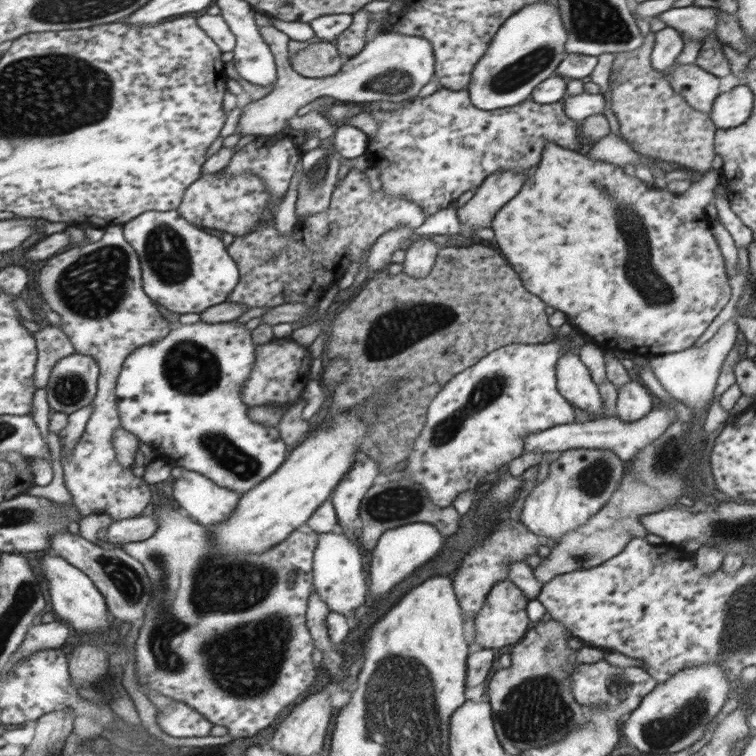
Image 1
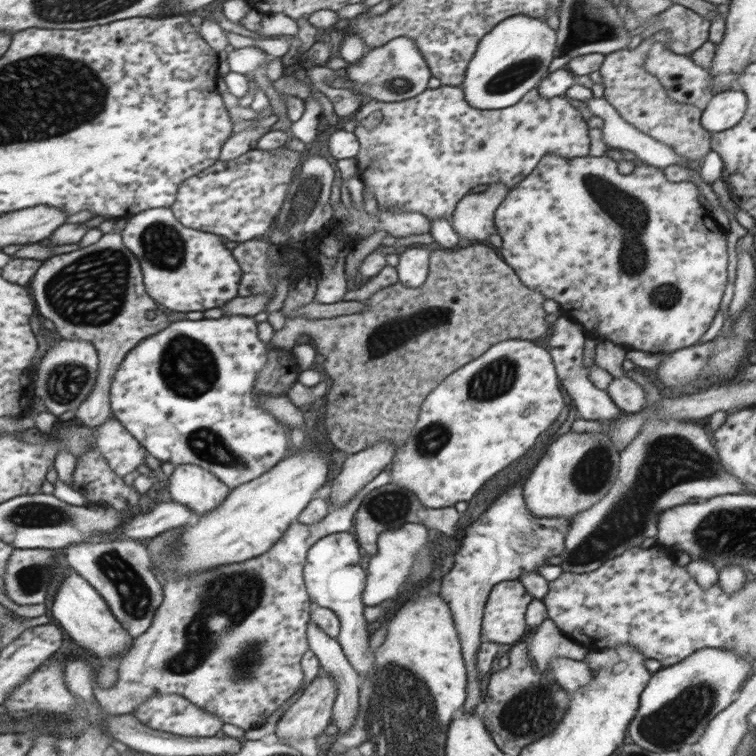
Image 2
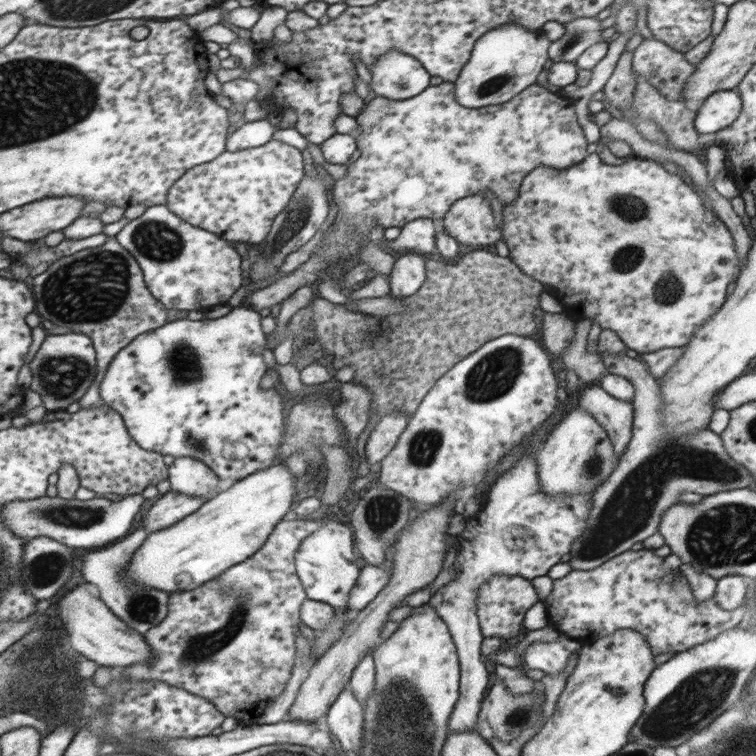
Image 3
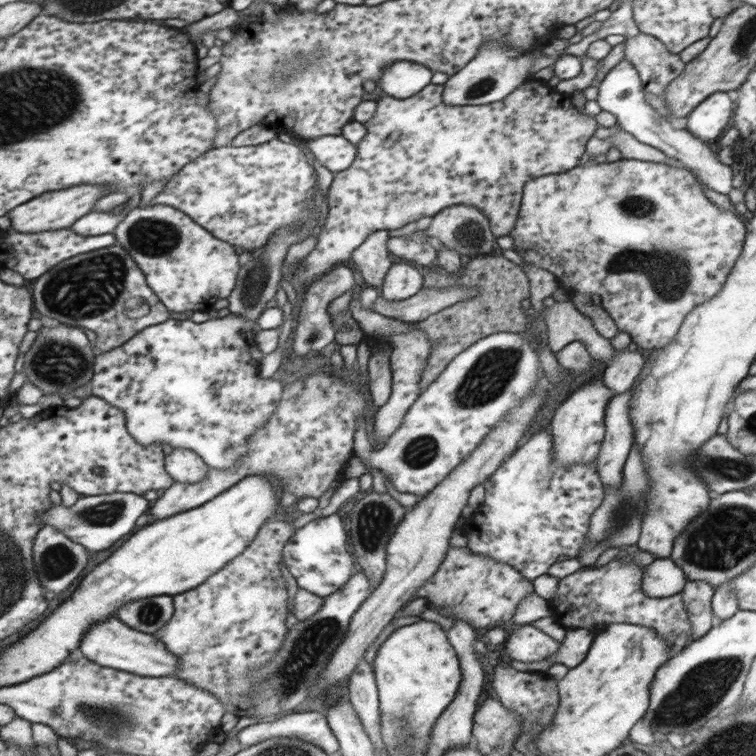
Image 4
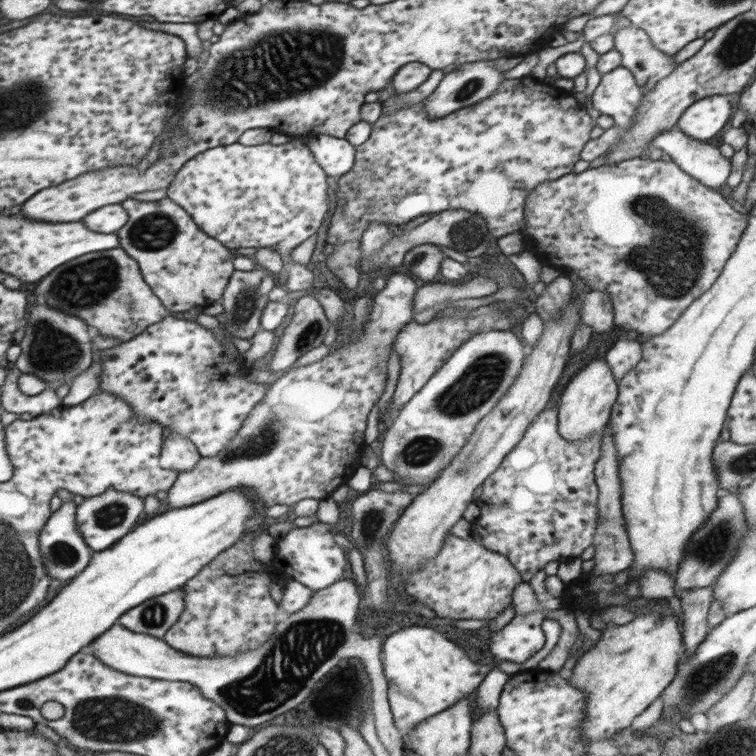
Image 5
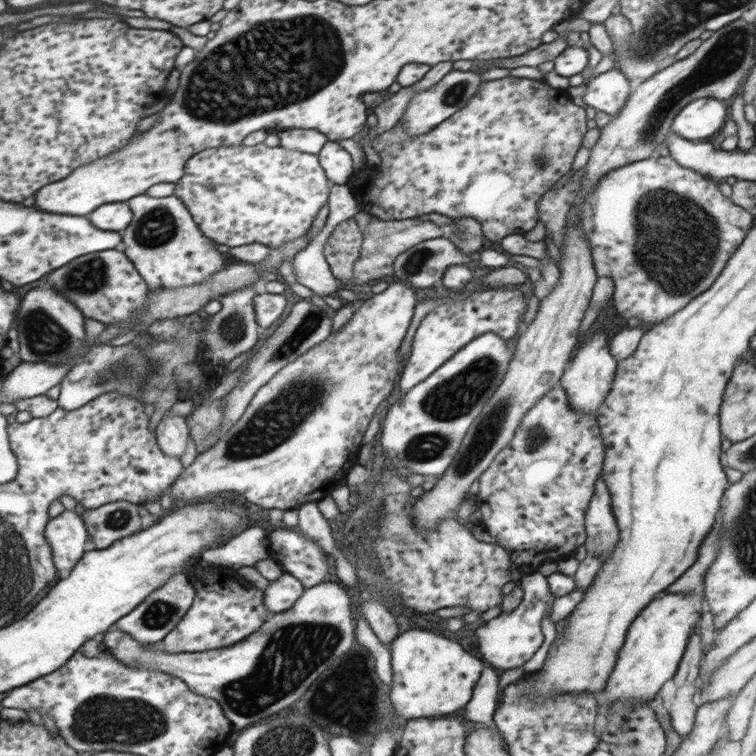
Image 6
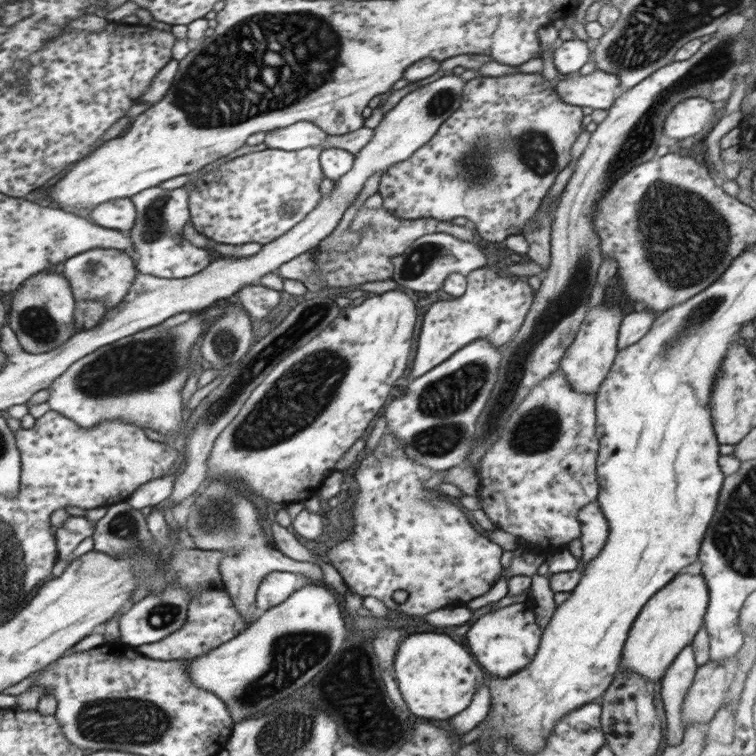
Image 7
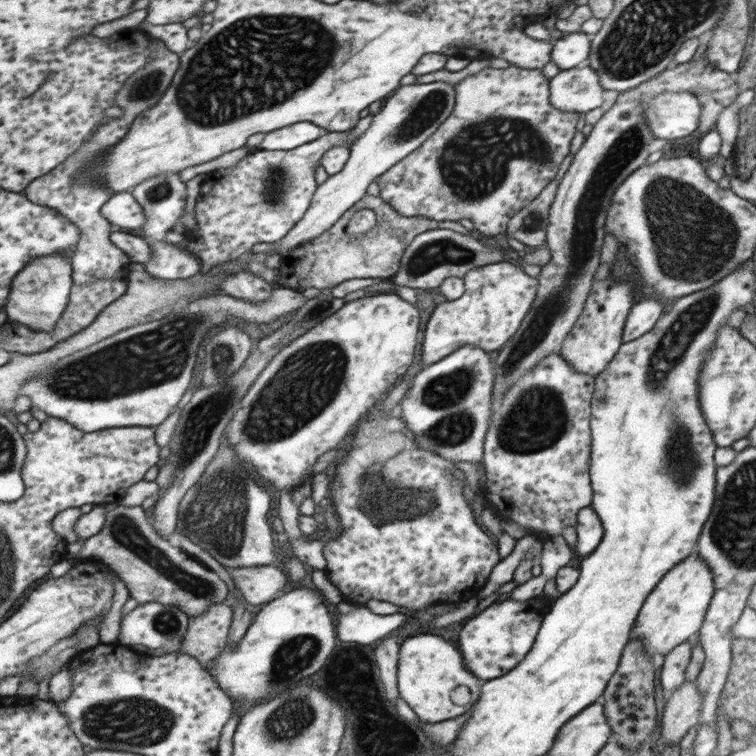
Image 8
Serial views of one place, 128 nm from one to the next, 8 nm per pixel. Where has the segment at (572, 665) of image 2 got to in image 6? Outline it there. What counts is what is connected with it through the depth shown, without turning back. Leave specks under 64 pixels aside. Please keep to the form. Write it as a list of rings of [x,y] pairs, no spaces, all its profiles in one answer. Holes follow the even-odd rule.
[[[540,571],[524,574],[519,580],[524,589],[523,599],[520,604],[510,613],[500,613],[497,617],[480,623],[482,626],[474,626],[474,632],[478,636],[478,648],[490,666],[500,668],[499,672],[512,670],[524,666],[534,653],[542,646],[544,635],[541,629],[541,620],[552,610],[556,596],[550,592],[547,576]],[[512,616],[512,620],[510,620]]]

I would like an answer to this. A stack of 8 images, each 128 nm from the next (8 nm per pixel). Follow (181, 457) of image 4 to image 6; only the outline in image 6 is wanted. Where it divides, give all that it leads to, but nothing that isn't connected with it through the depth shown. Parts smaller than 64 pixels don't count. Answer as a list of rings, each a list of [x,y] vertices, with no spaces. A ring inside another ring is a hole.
[[[171,409],[164,412],[155,432],[158,446],[166,455],[180,459],[186,451],[189,436],[186,423],[185,418],[177,416]]]

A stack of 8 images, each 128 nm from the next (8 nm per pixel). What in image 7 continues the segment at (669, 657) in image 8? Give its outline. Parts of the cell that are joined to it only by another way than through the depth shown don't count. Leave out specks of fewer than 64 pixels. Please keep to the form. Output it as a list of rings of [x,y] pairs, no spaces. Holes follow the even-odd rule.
[[[690,644],[676,655],[661,678],[661,697],[668,724],[666,736],[668,747],[678,746],[683,740],[685,729],[682,728],[682,703],[684,703],[686,692],[694,682],[698,668],[694,648]]]

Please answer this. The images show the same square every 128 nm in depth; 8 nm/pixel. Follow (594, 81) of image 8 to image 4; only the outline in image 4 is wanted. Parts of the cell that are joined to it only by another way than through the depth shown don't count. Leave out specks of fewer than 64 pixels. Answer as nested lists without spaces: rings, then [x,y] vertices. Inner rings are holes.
[[[625,57],[614,66],[606,77],[598,83],[598,102],[602,111],[616,117],[620,128],[629,132],[638,142],[657,148],[670,158],[676,158],[693,175],[704,182],[710,190],[728,195],[732,190],[732,168],[718,159],[718,154],[712,151],[711,143],[696,138],[687,129],[677,130],[670,125],[670,120],[662,116],[656,109],[646,103],[643,84],[634,65]]]

